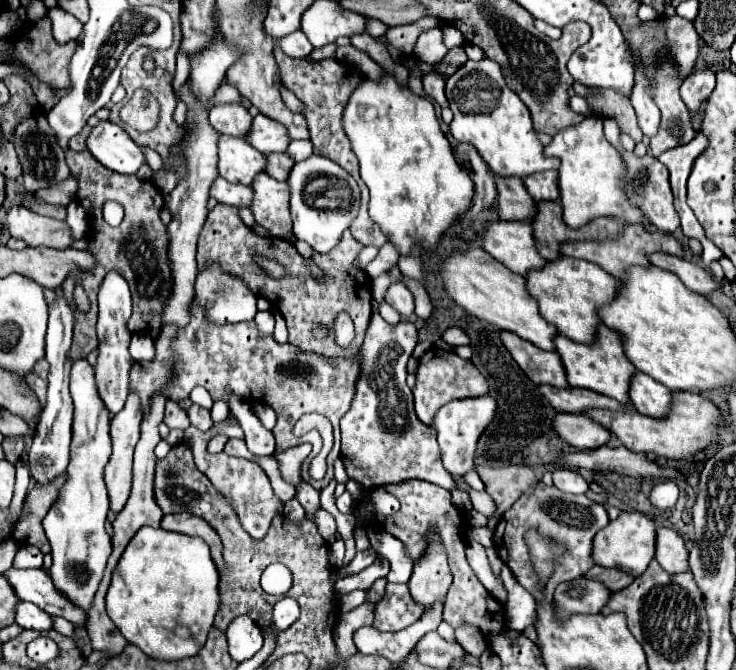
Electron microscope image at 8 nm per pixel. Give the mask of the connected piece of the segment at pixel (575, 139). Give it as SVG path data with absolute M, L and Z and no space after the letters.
M585 117L579 125L559 131L545 147L545 155L559 157L559 191L563 205L563 219L569 227L577 229L591 219L617 217L623 223L639 223L643 213L627 199L625 193L625 161L621 153L607 143L603 135L603 121Z

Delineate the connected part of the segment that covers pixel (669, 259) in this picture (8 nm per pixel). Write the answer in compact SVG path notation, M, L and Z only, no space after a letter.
M655 253L651 257L651 263L665 269L665 271L671 271L675 273L683 285L695 293L701 293L701 295L709 295L713 293L715 289L719 289L719 283L713 279L713 285L711 285L711 273L687 259L681 259L681 257L675 257L675 255L667 255L667 253Z

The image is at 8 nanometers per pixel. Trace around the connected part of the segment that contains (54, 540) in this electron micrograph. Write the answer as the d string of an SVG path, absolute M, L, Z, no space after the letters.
M77 359L71 369L71 397L75 403L75 415L73 415L73 441L71 441L71 461L67 467L67 481L59 491L57 501L49 509L49 513L43 519L45 535L51 543L51 555L53 565L49 569L49 575L53 577L59 591L63 591L71 603L81 607L85 613L89 611L93 603L93 595L99 587L105 563L111 555L111 537L105 531L105 519L109 511L109 497L103 483L103 467L109 461L111 455L111 437L109 437L109 411L103 407L103 401L97 391L95 383L95 369L87 363L87 359Z

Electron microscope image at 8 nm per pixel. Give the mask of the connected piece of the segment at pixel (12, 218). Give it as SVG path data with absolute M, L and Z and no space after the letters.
M13 207L5 219L11 237L23 239L29 247L67 249L73 245L73 233L67 223L43 217L25 207Z

